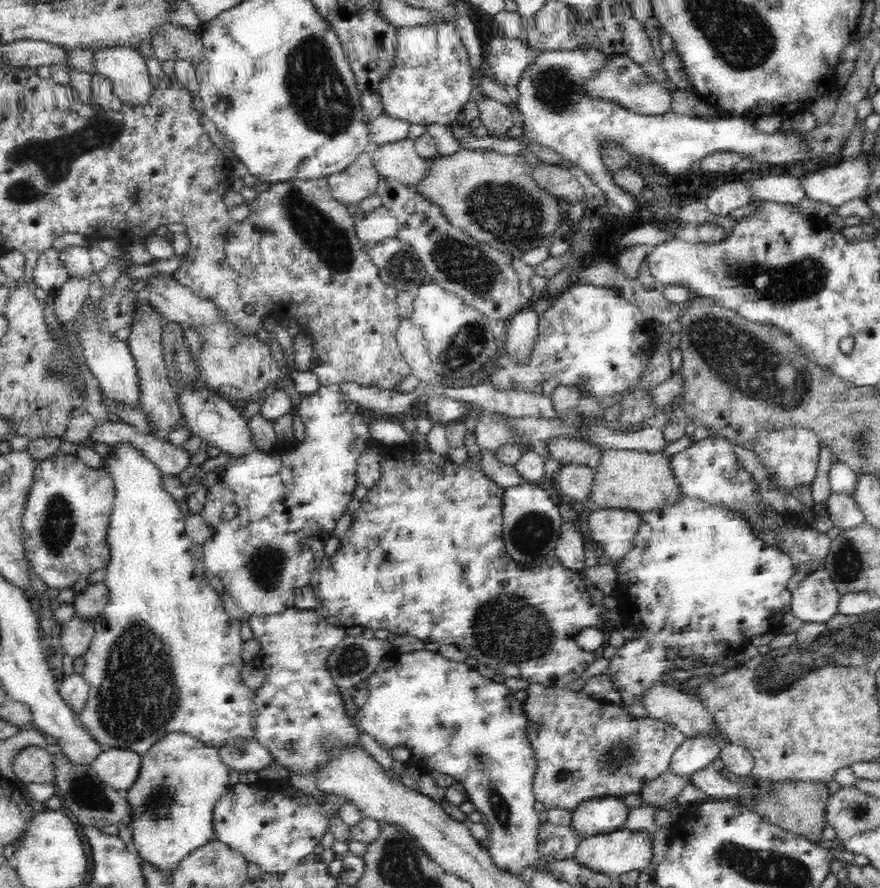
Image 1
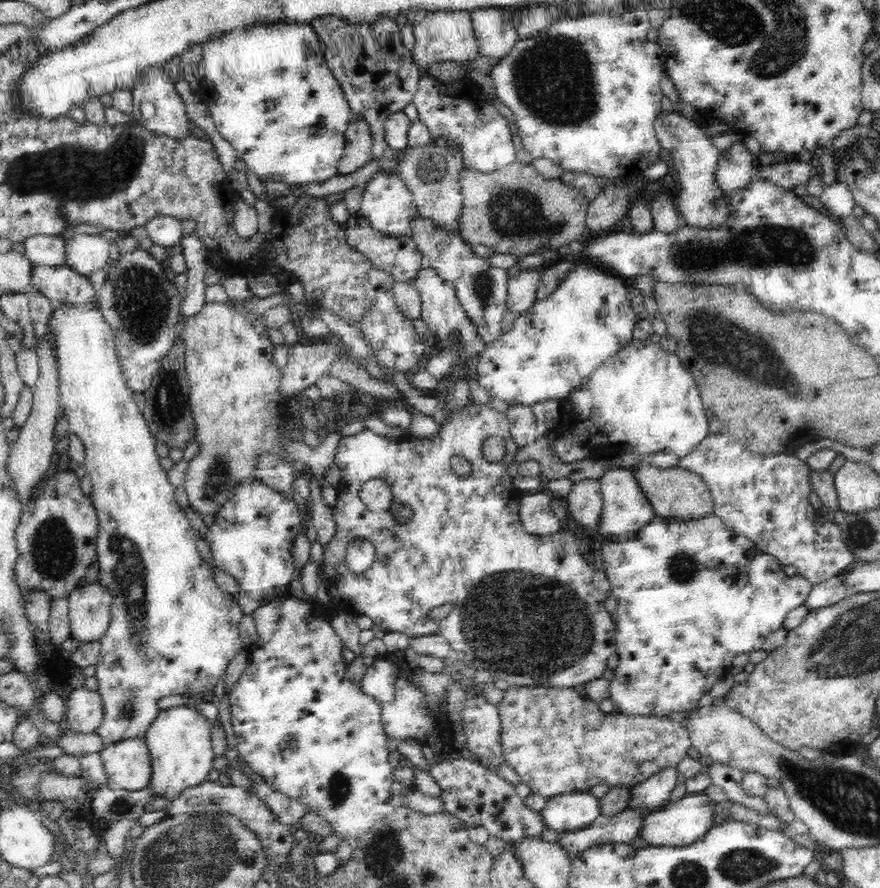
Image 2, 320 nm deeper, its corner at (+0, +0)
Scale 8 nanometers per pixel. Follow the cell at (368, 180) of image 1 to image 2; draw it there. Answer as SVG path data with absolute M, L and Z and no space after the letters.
M353 115L346 132L346 148L339 160L338 174L347 176L362 169L373 159L372 131L360 117Z

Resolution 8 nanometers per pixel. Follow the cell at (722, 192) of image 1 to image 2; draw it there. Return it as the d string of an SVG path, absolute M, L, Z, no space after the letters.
M744 135L722 151L714 177L724 195L727 196L732 190L742 190L750 182L754 170L752 155L744 145Z

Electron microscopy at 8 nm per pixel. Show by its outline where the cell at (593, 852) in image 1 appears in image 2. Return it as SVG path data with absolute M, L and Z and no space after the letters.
M703 791L694 794L686 794L678 802L670 801L661 809L644 818L643 826L640 828L640 834L645 840L645 848L676 848L684 847L696 842L714 828L714 817L717 816L714 811L714 803L710 796Z

